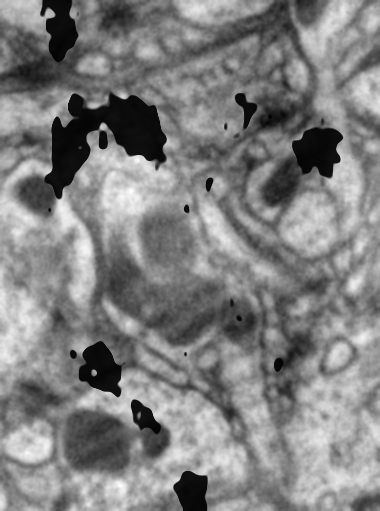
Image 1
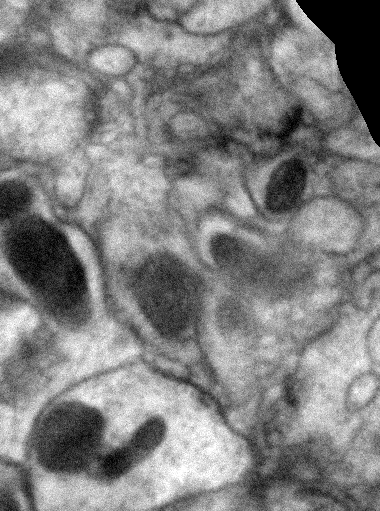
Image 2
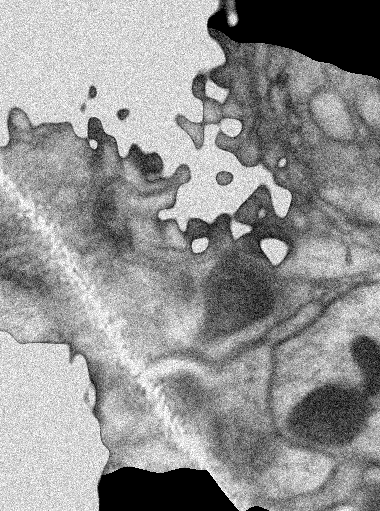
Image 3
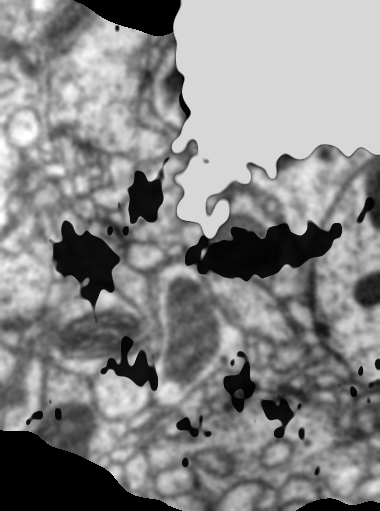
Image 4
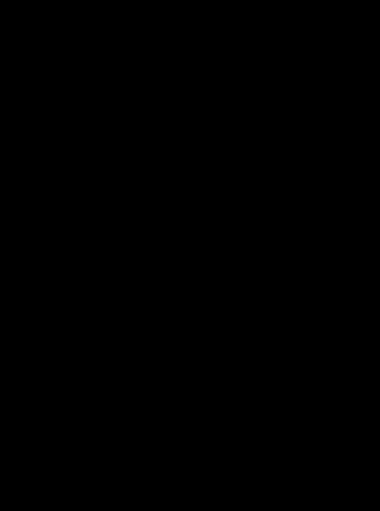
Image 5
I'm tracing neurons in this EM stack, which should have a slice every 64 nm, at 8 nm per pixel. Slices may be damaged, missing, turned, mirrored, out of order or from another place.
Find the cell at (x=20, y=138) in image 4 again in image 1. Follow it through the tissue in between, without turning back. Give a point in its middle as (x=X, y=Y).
(x=94, y=64)

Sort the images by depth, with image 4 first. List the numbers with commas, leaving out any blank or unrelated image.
4, 2, 3, 1

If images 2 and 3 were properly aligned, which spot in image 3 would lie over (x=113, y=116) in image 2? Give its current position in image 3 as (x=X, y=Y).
(x=39, y=264)

